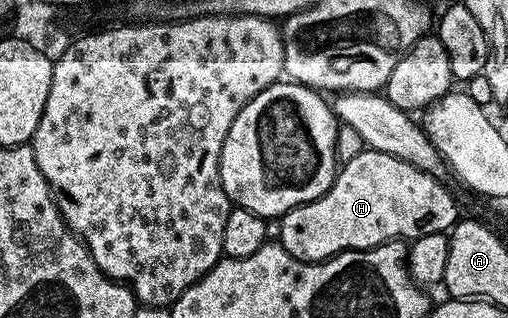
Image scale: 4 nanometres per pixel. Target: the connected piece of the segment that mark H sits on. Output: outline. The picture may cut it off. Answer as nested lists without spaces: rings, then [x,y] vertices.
[[[364,150],[339,167],[332,186],[323,196],[296,206],[280,217],[279,224],[282,225],[278,228],[277,239],[282,248],[288,250],[288,254],[292,254],[297,260],[321,262],[340,252],[375,248],[378,244],[387,244],[389,240],[409,242],[424,234],[449,233],[458,223],[460,213],[453,194],[442,183],[441,179],[421,172],[416,166],[400,158],[392,158],[392,154]]]

